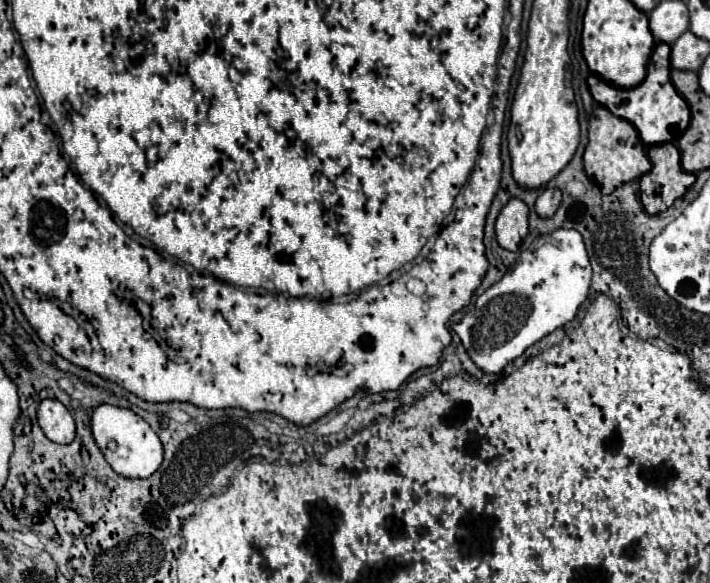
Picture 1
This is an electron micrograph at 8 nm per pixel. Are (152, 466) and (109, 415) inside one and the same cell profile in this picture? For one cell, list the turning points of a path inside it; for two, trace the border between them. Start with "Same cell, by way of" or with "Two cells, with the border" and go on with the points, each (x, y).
Same cell, by way of (132, 439)

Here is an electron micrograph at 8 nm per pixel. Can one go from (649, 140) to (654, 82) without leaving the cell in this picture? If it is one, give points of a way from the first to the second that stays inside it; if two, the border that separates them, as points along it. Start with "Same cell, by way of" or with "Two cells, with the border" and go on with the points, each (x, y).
Same cell, by way of (647, 111)

